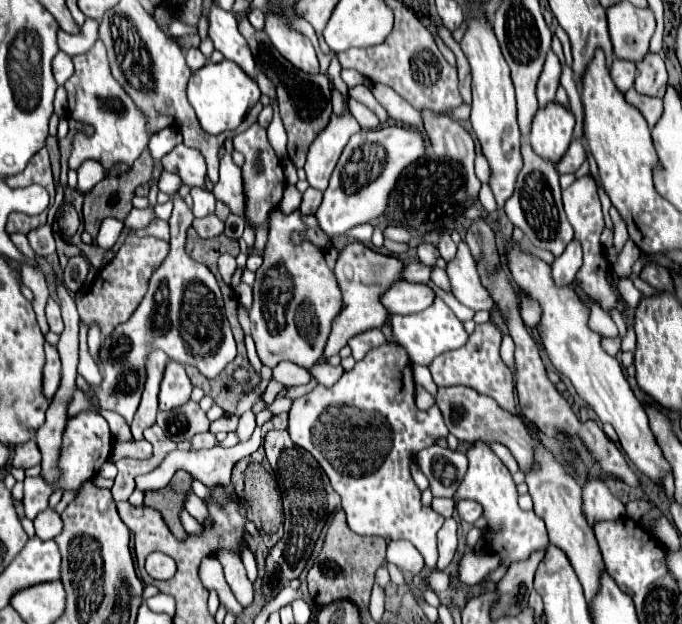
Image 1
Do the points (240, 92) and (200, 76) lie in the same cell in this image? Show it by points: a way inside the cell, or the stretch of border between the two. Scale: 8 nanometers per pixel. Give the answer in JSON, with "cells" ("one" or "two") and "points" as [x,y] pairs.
{"cells":"one","points":[[220,80]]}

